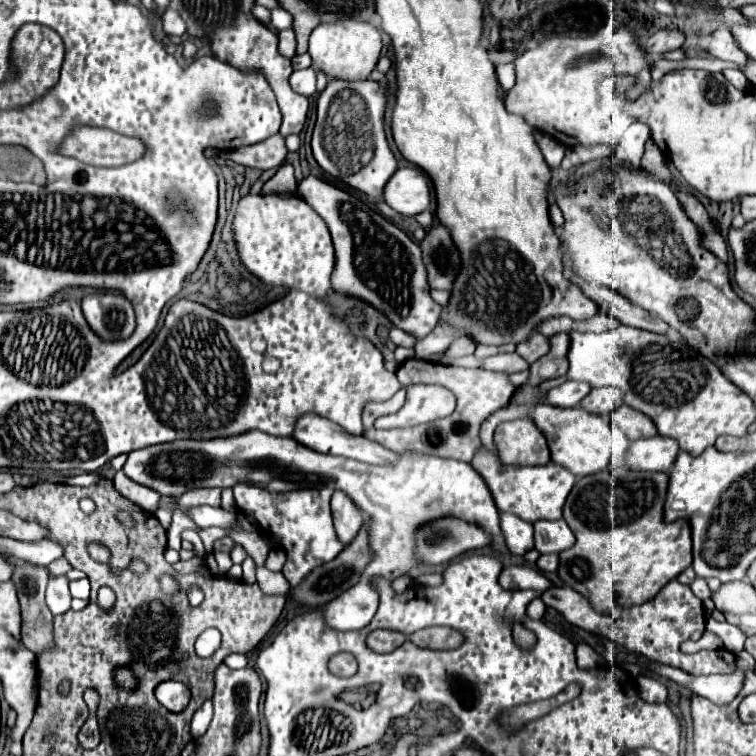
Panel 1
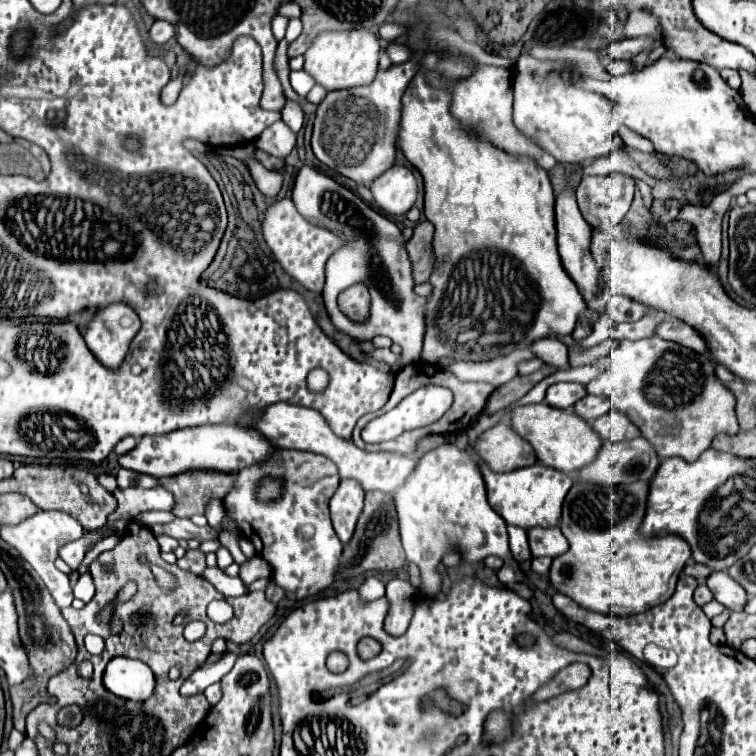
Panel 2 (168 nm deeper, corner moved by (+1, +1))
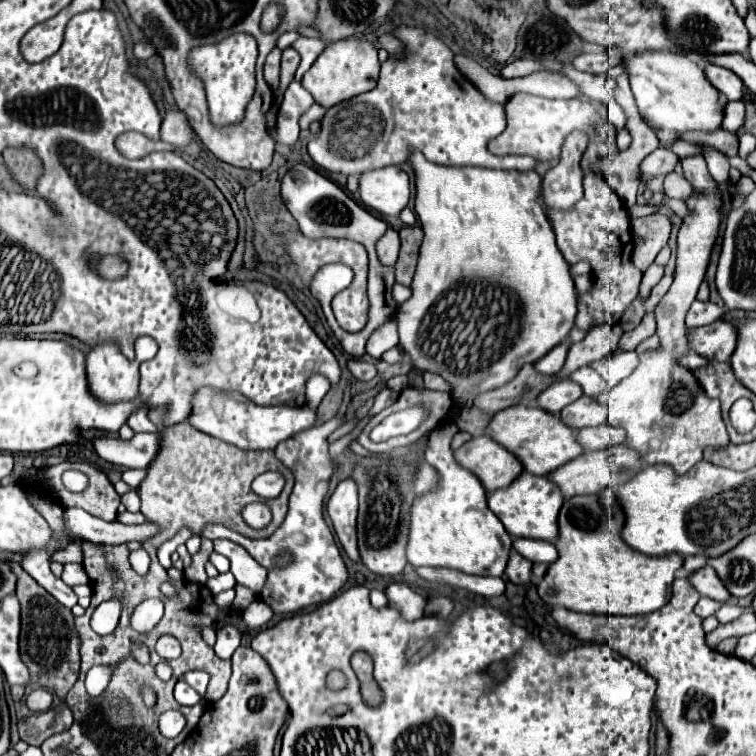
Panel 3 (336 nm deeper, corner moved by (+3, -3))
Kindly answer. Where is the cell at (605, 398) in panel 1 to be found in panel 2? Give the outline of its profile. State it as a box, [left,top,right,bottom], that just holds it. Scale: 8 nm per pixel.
[573,394,613,424]

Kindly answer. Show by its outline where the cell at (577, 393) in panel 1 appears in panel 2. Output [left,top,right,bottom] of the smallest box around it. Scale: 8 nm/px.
[545,382,587,408]

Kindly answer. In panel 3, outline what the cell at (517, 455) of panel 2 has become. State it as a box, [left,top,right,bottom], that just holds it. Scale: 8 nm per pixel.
[453,434,523,494]

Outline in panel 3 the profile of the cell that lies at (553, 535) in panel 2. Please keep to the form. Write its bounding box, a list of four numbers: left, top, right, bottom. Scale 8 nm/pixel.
[513,538,557,564]

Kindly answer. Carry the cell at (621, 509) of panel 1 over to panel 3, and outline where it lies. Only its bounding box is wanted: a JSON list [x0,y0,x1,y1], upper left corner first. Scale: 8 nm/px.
[537,494,683,616]

